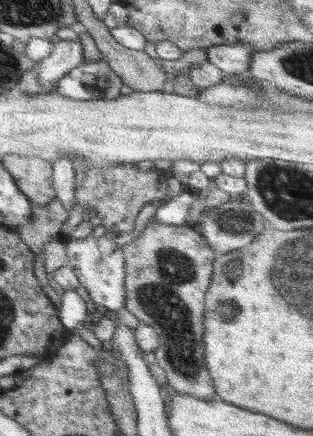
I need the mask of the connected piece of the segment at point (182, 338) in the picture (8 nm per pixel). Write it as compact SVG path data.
M152 219L147 221L145 229L139 236L134 237L121 248L124 254L124 268L126 268L125 307L140 322L150 325L158 333L160 344L153 351L156 357L155 368L165 372L168 385L171 385L176 392L192 395L202 401L210 401L216 395L216 390L214 390L214 380L206 370L206 361L204 361L202 317L204 317L204 295L210 286L216 251L206 243L195 227L186 223L166 225L156 223Z

